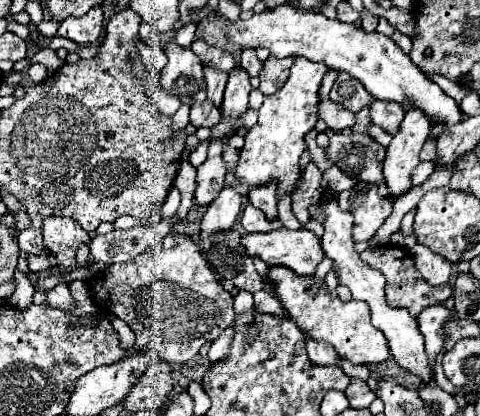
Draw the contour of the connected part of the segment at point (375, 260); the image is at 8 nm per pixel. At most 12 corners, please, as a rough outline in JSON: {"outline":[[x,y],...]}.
{"outline":[[377,246],[361,258],[387,278],[389,306],[411,316],[445,302],[451,286],[423,280],[409,250]]}

